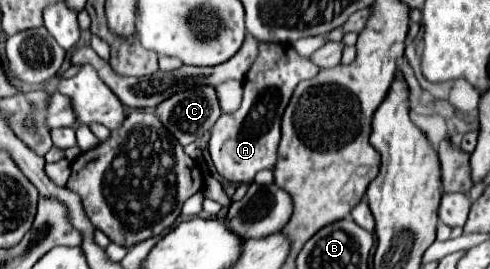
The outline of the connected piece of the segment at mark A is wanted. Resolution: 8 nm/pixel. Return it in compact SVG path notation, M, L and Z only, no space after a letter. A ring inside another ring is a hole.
M261 43L259 57L243 79L243 103L235 113L223 113L211 129L209 151L213 165L221 177L231 183L251 183L261 169L273 169L277 161L277 145L281 137L281 115L297 87L297 83L319 73L307 57L297 55L291 45Z

